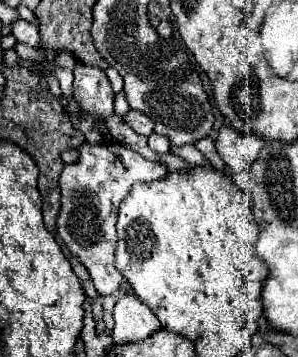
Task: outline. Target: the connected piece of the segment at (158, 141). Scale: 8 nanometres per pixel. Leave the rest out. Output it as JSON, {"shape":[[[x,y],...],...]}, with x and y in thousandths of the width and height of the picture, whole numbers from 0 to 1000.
{"shape":[[[513,373],[507,384],[500,384],[500,412],[520,423],[520,429],[534,429],[534,434],[547,434],[547,429],[567,429],[567,395],[560,395],[560,384],[547,384],[547,378],[527,378],[527,373]]]}

